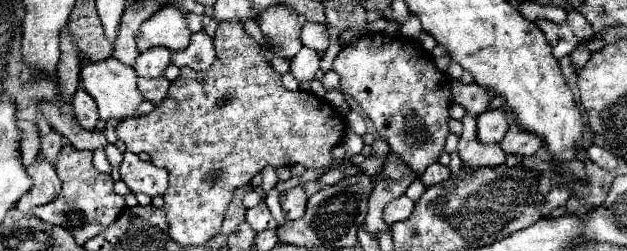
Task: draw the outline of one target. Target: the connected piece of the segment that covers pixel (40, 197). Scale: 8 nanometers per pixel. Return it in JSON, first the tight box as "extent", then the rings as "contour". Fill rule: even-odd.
{"extent":[16,158,60,212],"contour":[[[38,158],[32,166],[28,166],[28,174],[32,178],[32,188],[16,204],[16,208],[22,212],[30,212],[34,206],[44,206],[44,204],[52,202],[52,198],[56,198],[56,194],[60,194],[58,174],[56,174],[54,166],[48,164],[44,158]]]}

